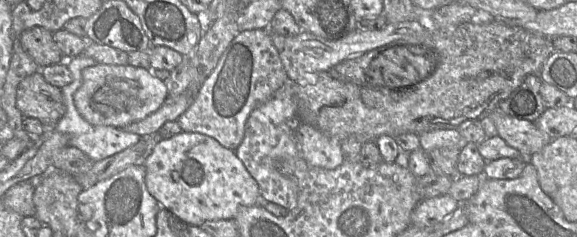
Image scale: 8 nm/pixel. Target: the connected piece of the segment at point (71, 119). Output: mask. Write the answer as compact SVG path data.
M79 55L66 59L65 63L73 76L73 81L62 88L66 112L54 128L67 136L69 145L83 151L93 162L98 162L137 144L142 138L138 134L111 126L93 126L79 114L75 106L74 94L82 85L82 71L98 62L91 57Z

